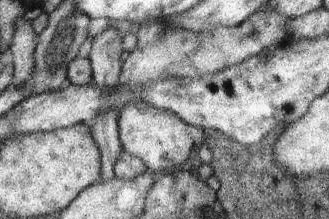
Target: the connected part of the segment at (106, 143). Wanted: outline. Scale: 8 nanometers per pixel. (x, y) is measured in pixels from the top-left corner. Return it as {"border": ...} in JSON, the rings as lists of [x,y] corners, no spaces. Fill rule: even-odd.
{"border":[[[112,109],[96,117],[91,125],[91,133],[94,142],[101,150],[101,178],[103,181],[114,178],[114,165],[123,151],[118,132],[119,111]]]}

